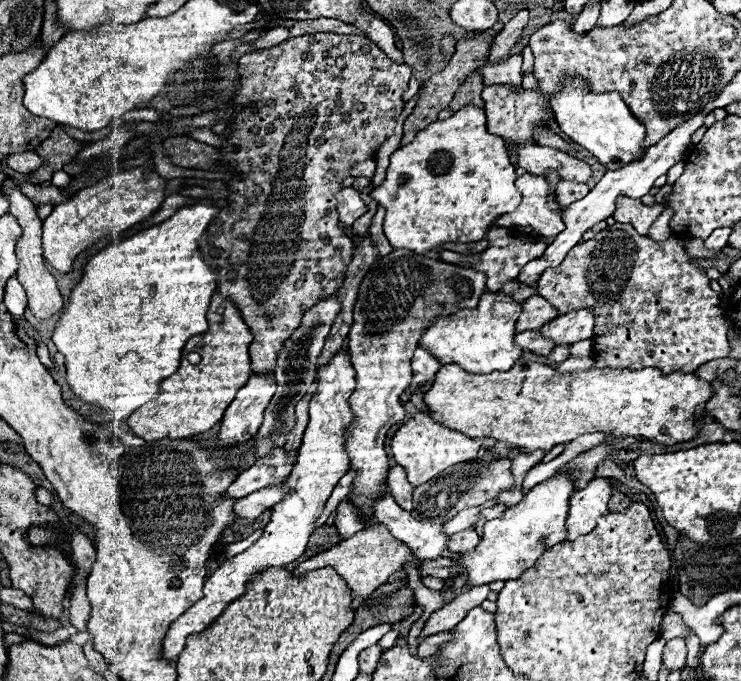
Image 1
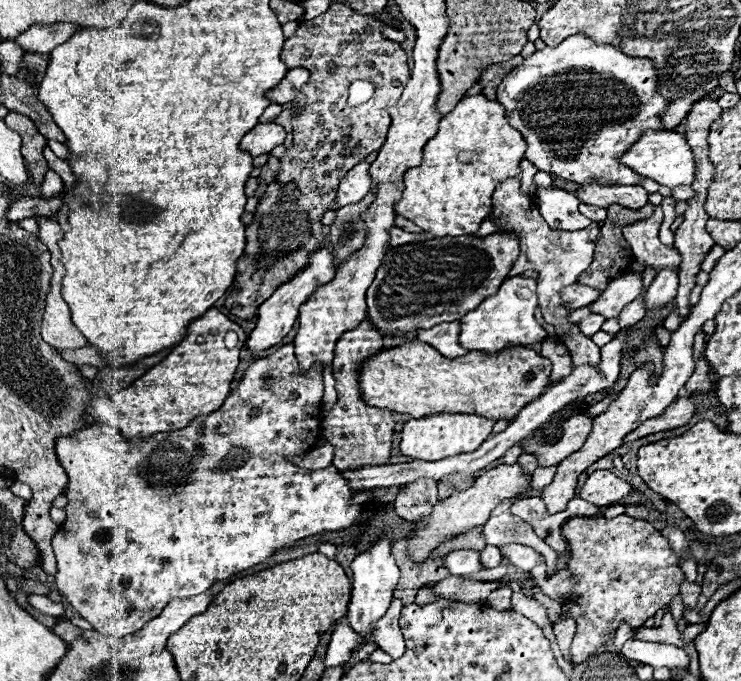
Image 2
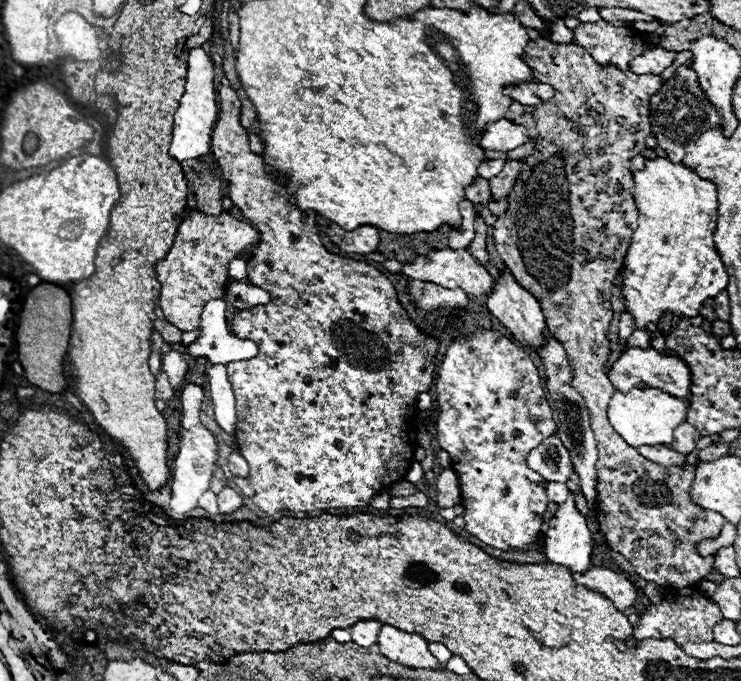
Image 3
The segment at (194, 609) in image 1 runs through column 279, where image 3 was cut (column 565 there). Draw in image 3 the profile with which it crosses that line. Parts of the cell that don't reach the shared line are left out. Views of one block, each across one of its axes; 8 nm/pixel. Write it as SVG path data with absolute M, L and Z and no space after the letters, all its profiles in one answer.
M574 494L558 506L556 516L544 536L544 556L552 564L566 566L570 572L588 572L592 568L592 534L586 520L574 506Z

